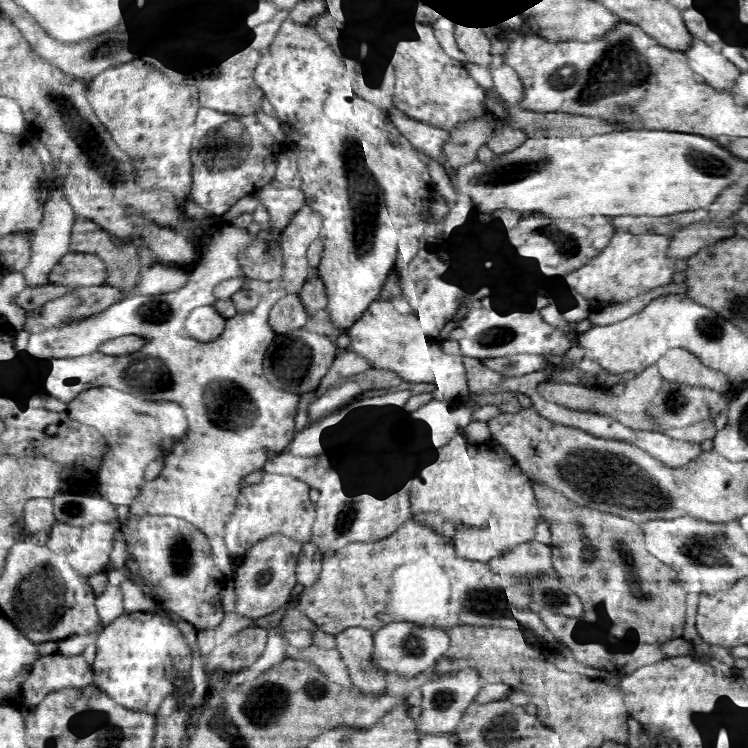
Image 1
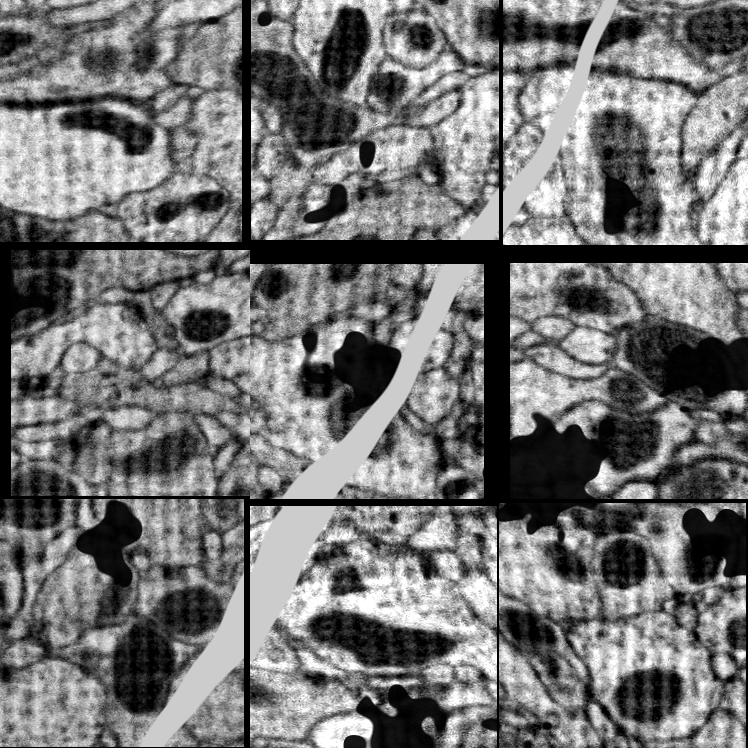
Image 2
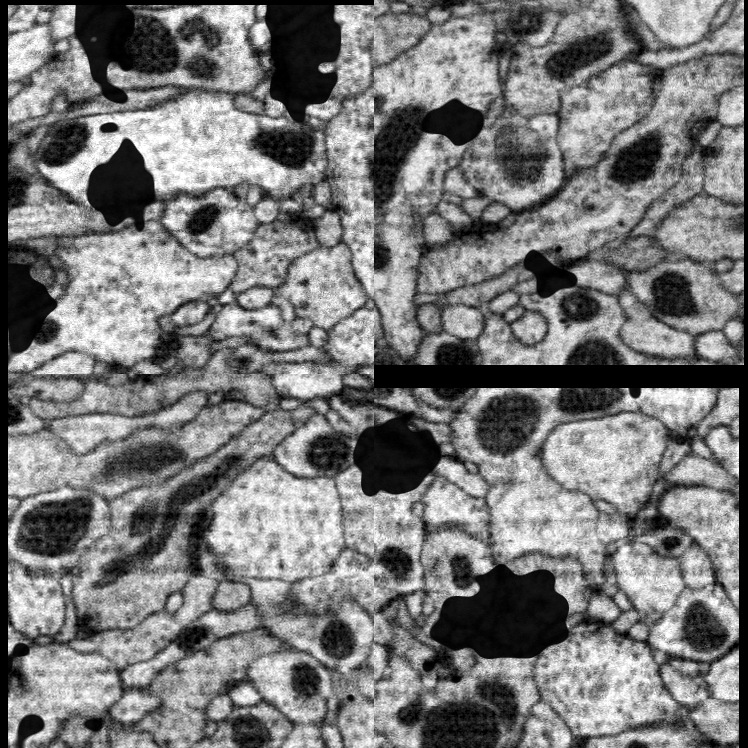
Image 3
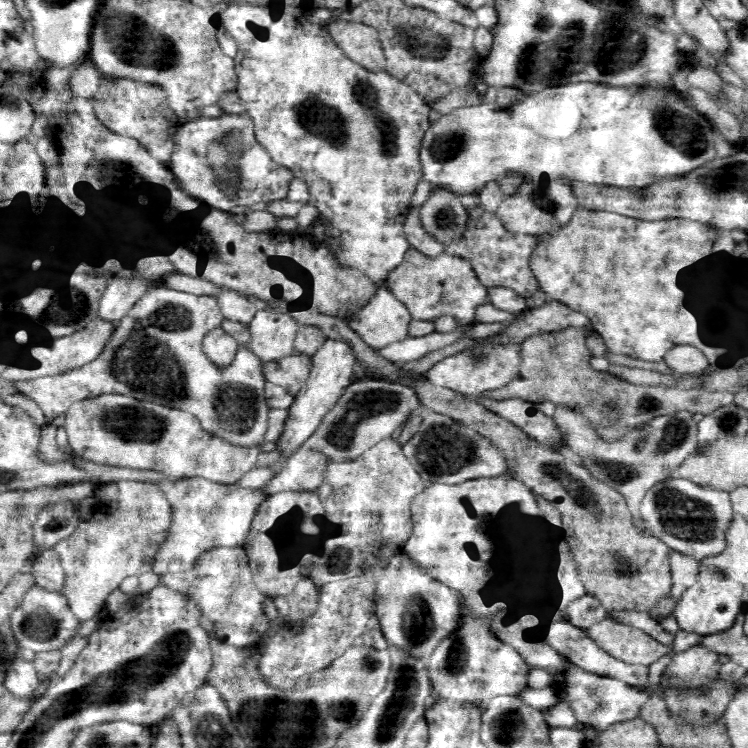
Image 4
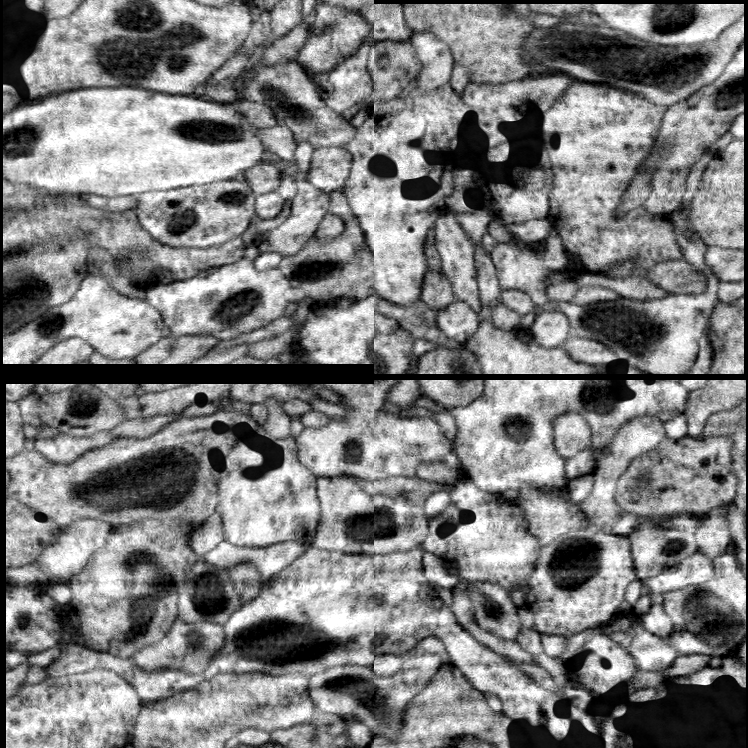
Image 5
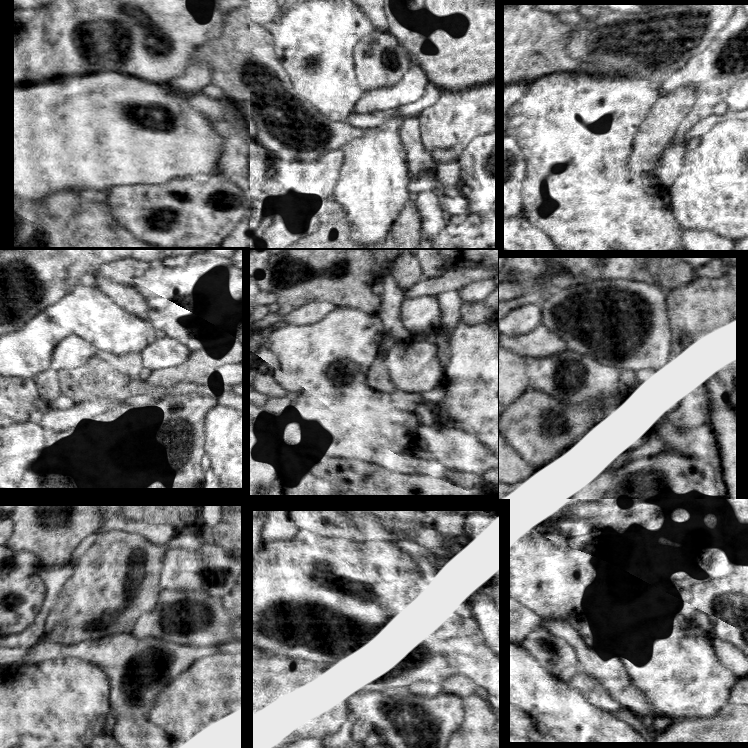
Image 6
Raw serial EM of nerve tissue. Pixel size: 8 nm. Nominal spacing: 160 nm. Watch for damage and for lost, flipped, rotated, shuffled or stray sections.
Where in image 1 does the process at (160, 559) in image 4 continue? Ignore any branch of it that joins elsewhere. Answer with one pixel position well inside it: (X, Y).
(234, 418)

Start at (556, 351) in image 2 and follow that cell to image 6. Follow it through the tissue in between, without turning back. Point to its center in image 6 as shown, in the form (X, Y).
(542, 342)

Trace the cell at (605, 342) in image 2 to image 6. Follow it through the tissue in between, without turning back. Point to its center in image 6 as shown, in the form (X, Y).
(527, 319)

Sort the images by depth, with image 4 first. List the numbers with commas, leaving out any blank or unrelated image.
4, 3, 1, 5, 6, 2

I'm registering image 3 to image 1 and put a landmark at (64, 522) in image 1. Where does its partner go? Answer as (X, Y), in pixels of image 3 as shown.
(676, 558)

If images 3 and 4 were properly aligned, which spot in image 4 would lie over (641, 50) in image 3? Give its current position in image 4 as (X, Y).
(101, 59)

